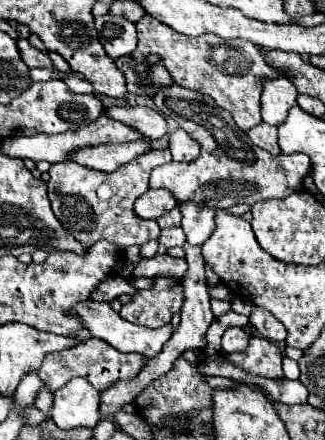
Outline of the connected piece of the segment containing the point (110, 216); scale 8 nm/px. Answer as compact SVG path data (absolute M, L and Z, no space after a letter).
M153 149L145 151L113 173L101 173L71 161L51 165L51 179L47 185L53 213L63 223L63 227L67 227L67 231L87 247L91 247L99 239L115 243L121 249L127 249L131 245L141 247L149 239L157 239L161 229L153 219L139 219L133 211L133 203L149 189L149 173L153 171L153 167L169 161L171 153L167 149Z

